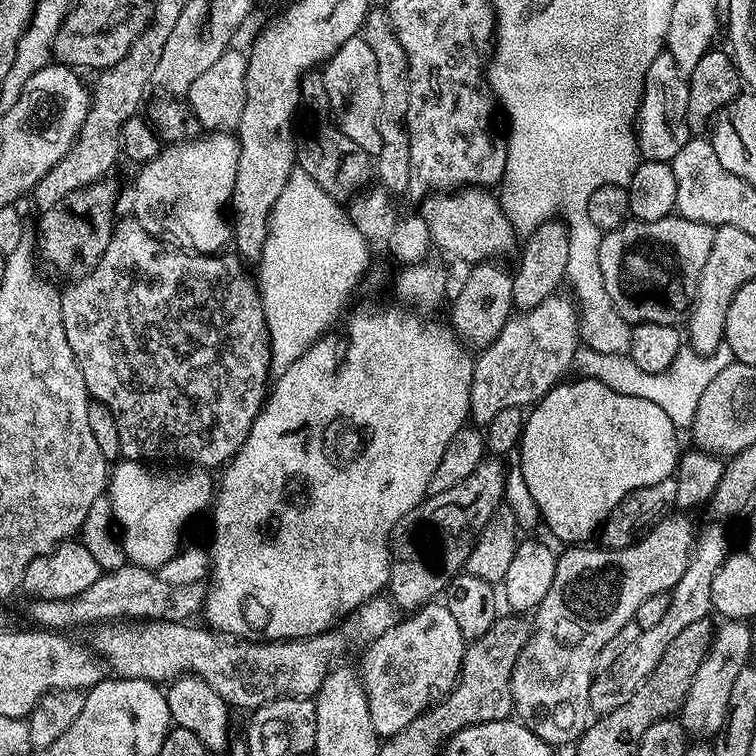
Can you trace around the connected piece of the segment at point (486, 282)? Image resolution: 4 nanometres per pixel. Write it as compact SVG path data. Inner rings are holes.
M481 262L473 264L467 269L468 277L460 288L460 293L452 300L452 320L450 327L465 345L472 350L483 350L498 338L502 332L502 326L511 320L514 315L512 302L512 278L513 273L504 269L500 262Z

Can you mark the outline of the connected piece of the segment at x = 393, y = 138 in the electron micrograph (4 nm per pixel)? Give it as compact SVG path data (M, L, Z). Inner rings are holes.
M373 7L364 19L362 29L364 40L374 50L378 62L378 87L382 90L382 110L378 114L378 134L382 134L382 150L374 157L374 176L379 187L393 194L407 193L410 182L410 138L406 127L406 110L410 102L410 82L408 81L408 59L402 42L398 42L396 32L387 11L383 7Z

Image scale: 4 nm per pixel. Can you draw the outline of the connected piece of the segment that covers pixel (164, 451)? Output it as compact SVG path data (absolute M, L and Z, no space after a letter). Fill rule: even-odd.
M135 218L127 219L121 219L115 225L110 246L106 246L102 258L85 271L88 273L81 280L76 280L68 289L63 289L60 305L66 342L70 342L70 350L74 350L74 358L78 362L78 370L82 370L89 397L95 403L106 405L114 414L114 422L118 422L118 438L122 438L120 454L123 459L141 462L184 460L180 462L188 466L219 469L227 465L246 442L252 423L256 421L270 391L270 338L257 281L253 277L251 280L244 273L245 261L235 254L197 254L192 250L183 252L180 248L167 248L160 238L145 230Z

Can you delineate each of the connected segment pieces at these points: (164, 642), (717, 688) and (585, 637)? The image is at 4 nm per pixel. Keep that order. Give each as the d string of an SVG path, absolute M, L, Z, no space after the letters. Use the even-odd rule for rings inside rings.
M381 594L367 600L361 608L349 612L331 630L320 632L317 636L304 636L300 640L273 640L271 642L253 642L242 640L227 634L217 634L207 626L191 628L192 624L178 621L150 620L143 622L104 622L93 634L91 647L109 669L112 668L117 677L125 680L151 680L153 684L163 685L177 676L191 674L202 678L233 709L248 708L255 710L266 702L274 702L283 696L315 697L316 691L326 682L332 669L341 663L340 660L351 648L363 650L373 644L386 630L390 630L402 619L401 609L392 603L387 595Z
M724 620L715 629L712 644L708 647L706 658L702 658L702 666L698 666L698 674L694 674L694 682L690 682L690 694L686 694L678 719L685 733L692 738L712 738L719 732L728 717L730 706L730 689L738 679L738 670L749 663L752 652L752 632L749 625L742 620Z
M687 515L665 516L653 524L636 543L625 548L568 546L557 555L554 582L550 585L546 598L542 598L542 602L534 609L536 624L534 620L534 627L510 678L515 715L547 744L571 745L584 733L590 723L588 699L592 696L592 675L597 675L596 659L602 646L606 646L606 642L610 642L610 638L614 638L622 626L635 621L638 606L642 606L646 598L654 598L654 594L659 592L671 593L678 578L686 574L686 566L692 560L698 528L684 516Z

